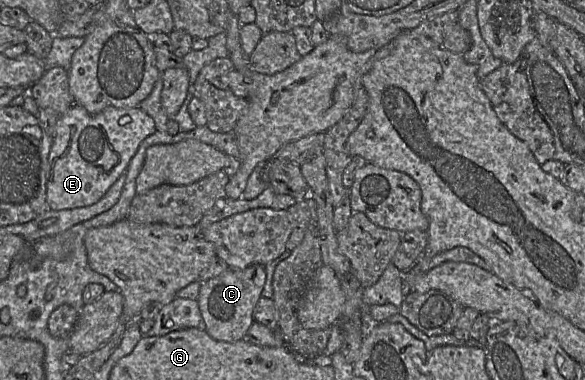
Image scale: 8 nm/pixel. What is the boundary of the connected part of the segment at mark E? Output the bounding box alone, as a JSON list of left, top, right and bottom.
[47,105,156,210]

